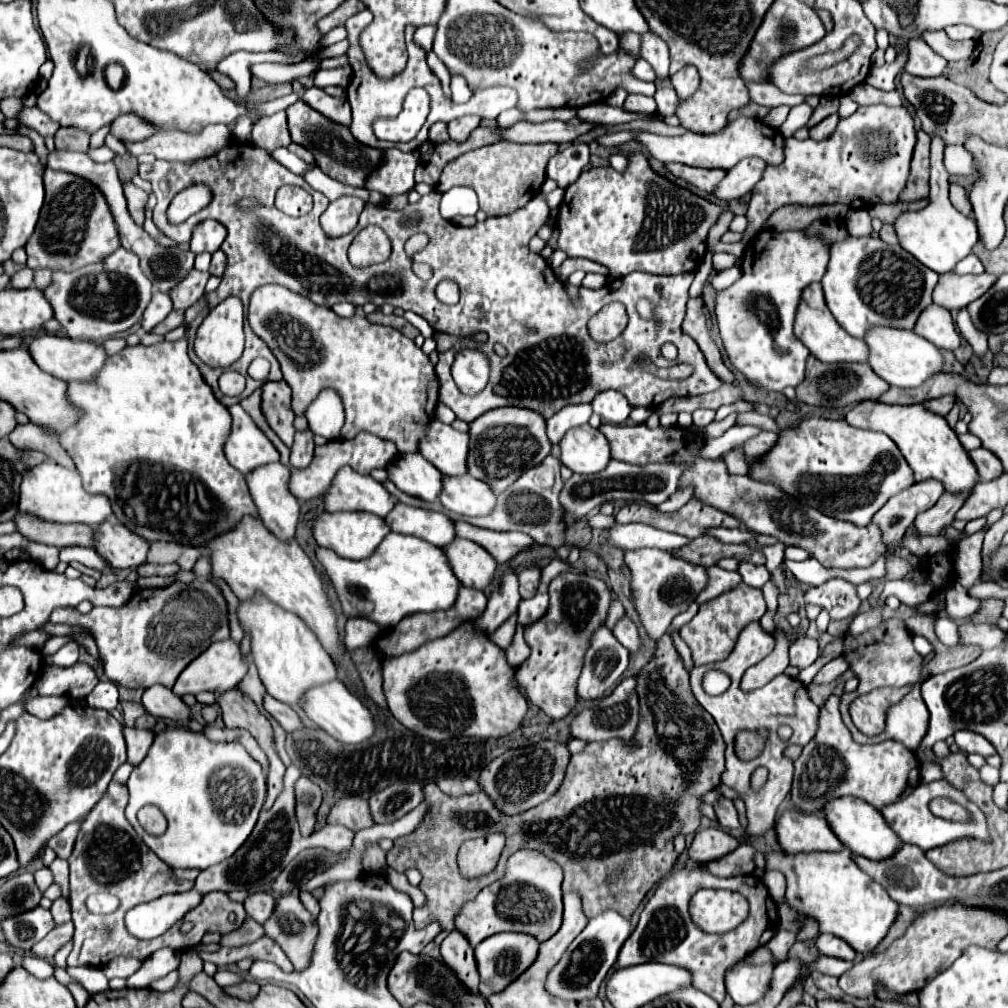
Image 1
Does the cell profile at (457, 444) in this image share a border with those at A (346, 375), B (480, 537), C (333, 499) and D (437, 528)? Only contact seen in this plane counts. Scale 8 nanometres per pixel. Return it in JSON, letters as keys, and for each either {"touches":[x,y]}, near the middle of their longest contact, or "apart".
{"A":{"touches":[426,435]},"B":"apart","C":"apart","D":"apart"}

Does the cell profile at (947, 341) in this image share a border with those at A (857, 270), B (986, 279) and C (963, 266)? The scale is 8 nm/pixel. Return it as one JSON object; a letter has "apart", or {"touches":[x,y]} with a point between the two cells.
{"A":{"touches":[919,316]},"B":{"touches":[941,306]},"C":"apart"}

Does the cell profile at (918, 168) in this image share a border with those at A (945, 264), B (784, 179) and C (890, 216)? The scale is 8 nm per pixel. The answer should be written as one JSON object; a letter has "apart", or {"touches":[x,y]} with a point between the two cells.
{"A":{"touches":[930,167]},"B":{"touches":[910,165]},"C":{"touches":[911,201]}}

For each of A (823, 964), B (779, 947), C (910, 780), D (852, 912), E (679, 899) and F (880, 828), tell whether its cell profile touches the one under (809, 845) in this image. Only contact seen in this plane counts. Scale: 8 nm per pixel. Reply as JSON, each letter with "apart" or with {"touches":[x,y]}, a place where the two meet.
{"A":"apart","B":"apart","C":{"touches":[805,813]},"D":{"touches":[814,852]},"E":"apart","F":{"touches":[834,831]}}

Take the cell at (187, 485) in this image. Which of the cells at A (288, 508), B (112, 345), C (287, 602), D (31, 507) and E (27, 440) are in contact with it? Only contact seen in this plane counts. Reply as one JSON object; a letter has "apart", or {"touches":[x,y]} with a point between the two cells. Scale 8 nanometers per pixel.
{"A":{"touches":[252,498]},"B":{"touches":[117,353]},"C":{"touches":[234,529]},"D":{"touches":[94,493]},"E":{"touches":[66,451]}}

